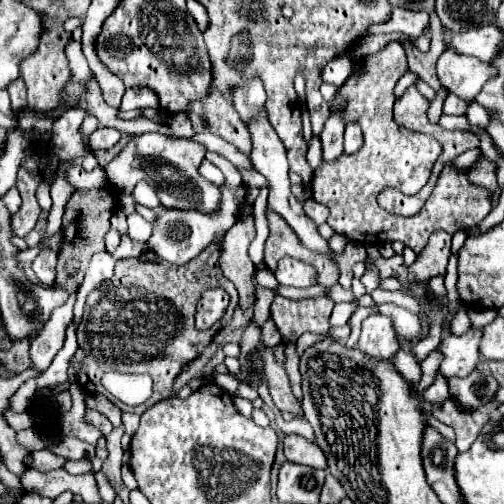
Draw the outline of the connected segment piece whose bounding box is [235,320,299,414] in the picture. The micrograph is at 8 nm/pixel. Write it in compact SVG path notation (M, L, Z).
M251 320L249 326L243 330L239 346L241 346L241 354L239 354L241 368L235 374L235 378L239 382L249 382L251 386L259 386L261 380L267 380L273 404L279 410L289 410L297 414L299 402L289 388L287 372L283 364L275 360L273 348L263 344L261 328L259 324L255 324L255 320Z

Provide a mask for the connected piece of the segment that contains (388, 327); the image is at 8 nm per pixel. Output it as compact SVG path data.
M383 314L369 316L363 322L357 350L373 358L391 358L399 350L399 338L393 328L393 320Z

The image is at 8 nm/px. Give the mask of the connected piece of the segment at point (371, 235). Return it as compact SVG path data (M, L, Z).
M389 42L381 52L371 54L355 78L351 78L341 88L341 94L347 98L347 120L359 120L365 140L361 150L353 156L343 154L335 162L323 160L321 168L313 174L311 190L313 198L329 208L327 224L337 234L345 234L349 240L361 244L399 240L419 254L427 246L427 240L433 232L457 232L463 228L473 228L489 214L491 204L487 200L487 192L479 192L479 188L467 186L467 200L425 202L425 208L407 218L379 208L377 196L383 188L393 187L407 196L415 196L429 180L429 172L439 158L439 144L435 138L423 134L421 140L421 132L397 126L393 120L393 88L405 72L407 60L403 46L399 42Z

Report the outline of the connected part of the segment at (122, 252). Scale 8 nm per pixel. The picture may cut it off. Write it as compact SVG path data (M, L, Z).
M127 234L121 236L119 246L111 253L116 260L135 258L140 256L141 253L147 251L147 244L141 242L135 242L129 238Z

